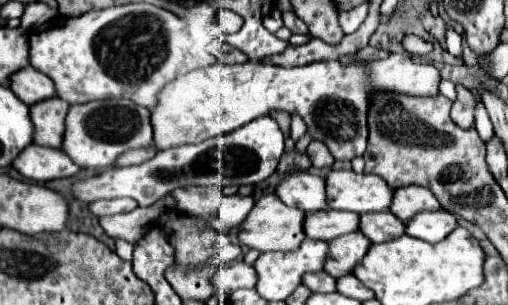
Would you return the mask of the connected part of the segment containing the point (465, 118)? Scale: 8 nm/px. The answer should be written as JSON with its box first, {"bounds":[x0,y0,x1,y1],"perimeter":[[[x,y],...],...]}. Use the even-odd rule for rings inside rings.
{"bounds":[452,84,474,128],"perimeter":[[[462,84],[456,86],[456,100],[452,104],[452,120],[462,128],[474,126],[474,98],[470,90],[464,88]]]}

